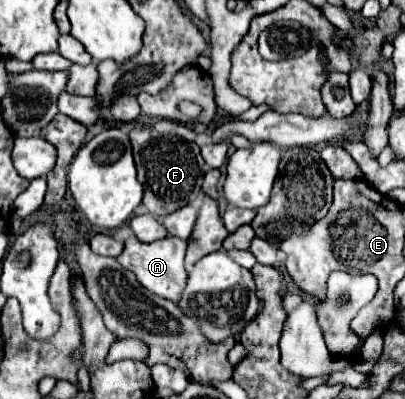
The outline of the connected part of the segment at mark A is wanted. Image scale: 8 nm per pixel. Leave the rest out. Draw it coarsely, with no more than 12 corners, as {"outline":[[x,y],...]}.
{"outline":[[125,239],[117,257],[151,293],[175,301],[185,289],[183,239]]}

